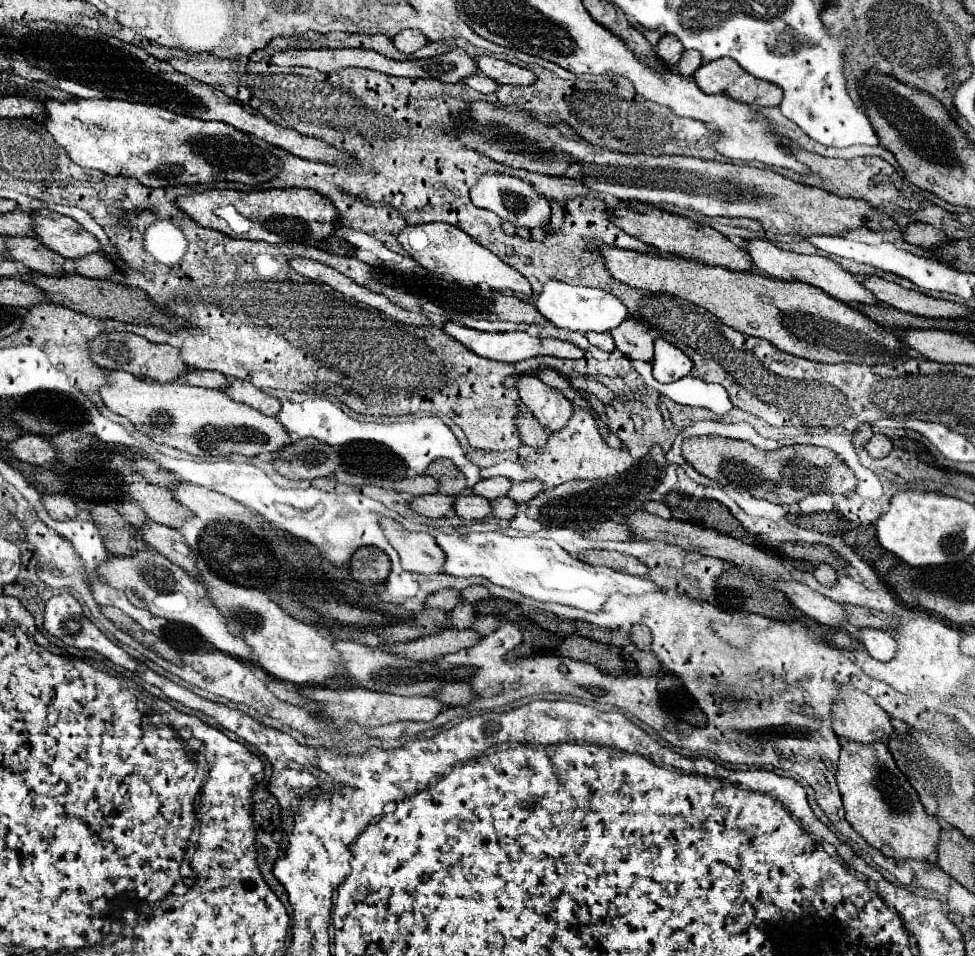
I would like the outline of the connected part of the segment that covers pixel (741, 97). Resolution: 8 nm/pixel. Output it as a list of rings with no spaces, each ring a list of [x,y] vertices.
[[[733,58],[705,62],[693,78],[705,94],[725,94],[743,104],[779,106],[783,100],[779,86],[751,76]]]

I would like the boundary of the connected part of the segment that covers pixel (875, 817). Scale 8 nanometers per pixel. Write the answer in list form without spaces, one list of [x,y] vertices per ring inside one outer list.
[[[843,742],[839,766],[837,766],[837,786],[843,798],[845,820],[855,828],[855,832],[859,832],[867,840],[869,846],[873,846],[881,854],[895,860],[919,860],[919,862],[937,864],[937,844],[939,844],[939,834],[941,834],[939,820],[935,816],[929,816],[923,810],[917,792],[907,782],[903,772],[895,766],[893,756],[883,742],[879,744]]]

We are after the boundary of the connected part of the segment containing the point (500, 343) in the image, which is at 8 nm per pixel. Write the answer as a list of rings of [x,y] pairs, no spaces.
[[[447,322],[445,324],[445,332],[455,336],[455,340],[459,340],[463,346],[467,346],[471,352],[483,356],[483,358],[491,358],[491,360],[501,360],[501,362],[521,362],[533,356],[555,356],[555,358],[583,358],[583,350],[577,348],[571,342],[563,342],[563,340],[555,340],[555,338],[533,338],[525,332],[479,332],[455,322]]]

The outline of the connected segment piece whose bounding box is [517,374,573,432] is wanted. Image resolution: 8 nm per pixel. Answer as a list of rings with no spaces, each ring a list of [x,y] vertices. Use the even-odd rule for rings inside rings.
[[[523,374],[519,378],[517,390],[523,404],[531,410],[543,428],[557,432],[567,426],[573,406],[559,390],[543,384],[535,374]]]

